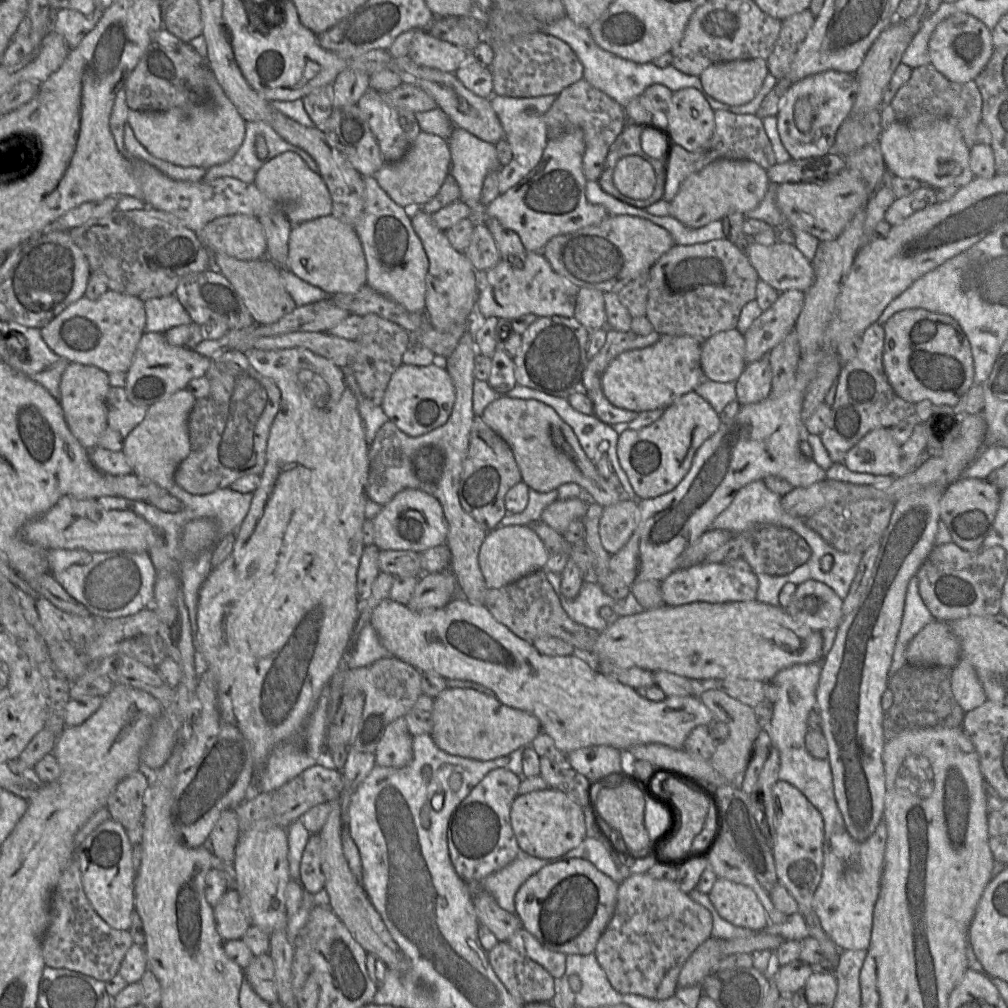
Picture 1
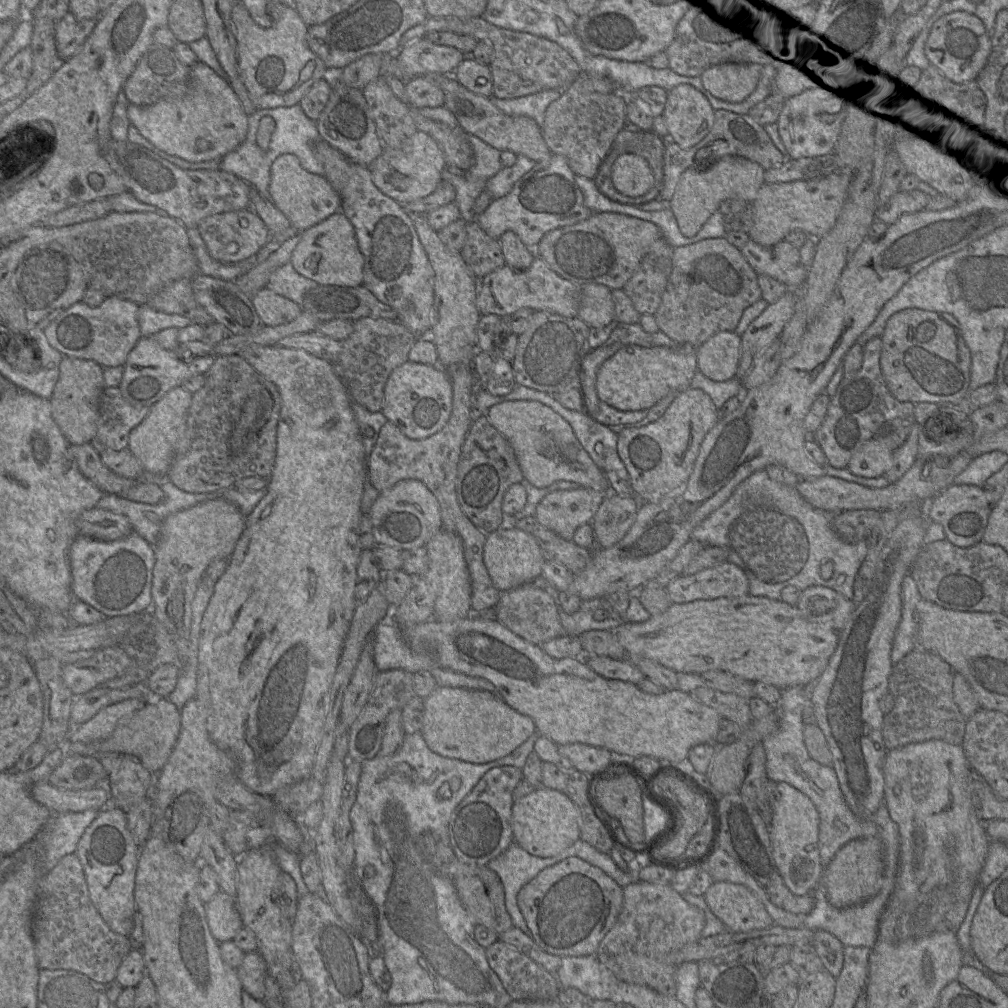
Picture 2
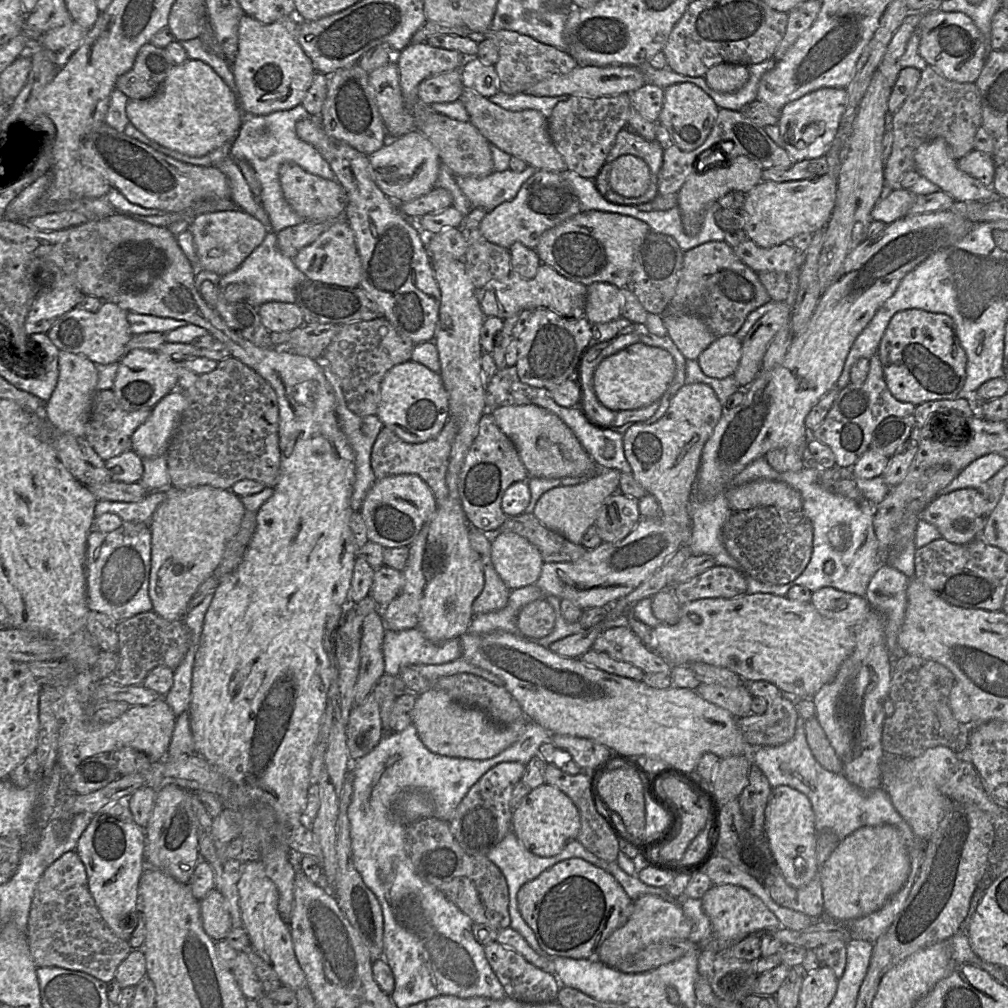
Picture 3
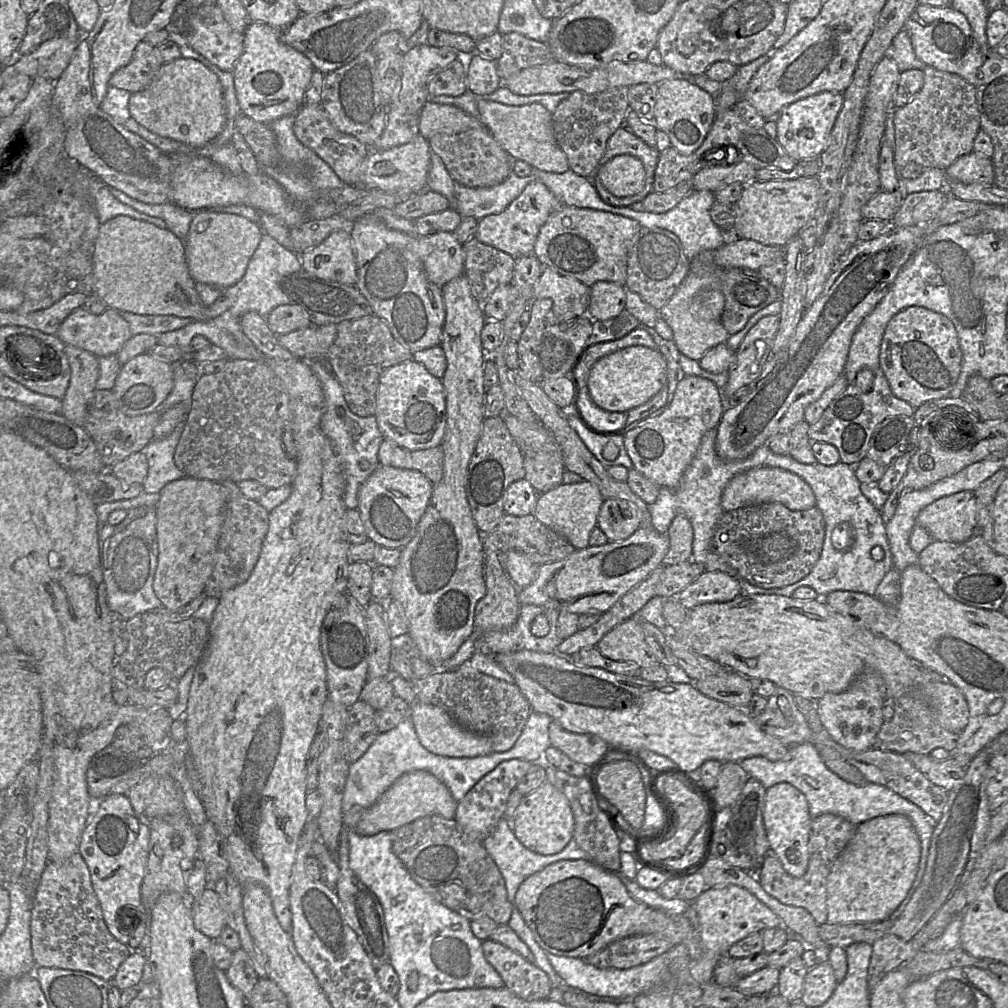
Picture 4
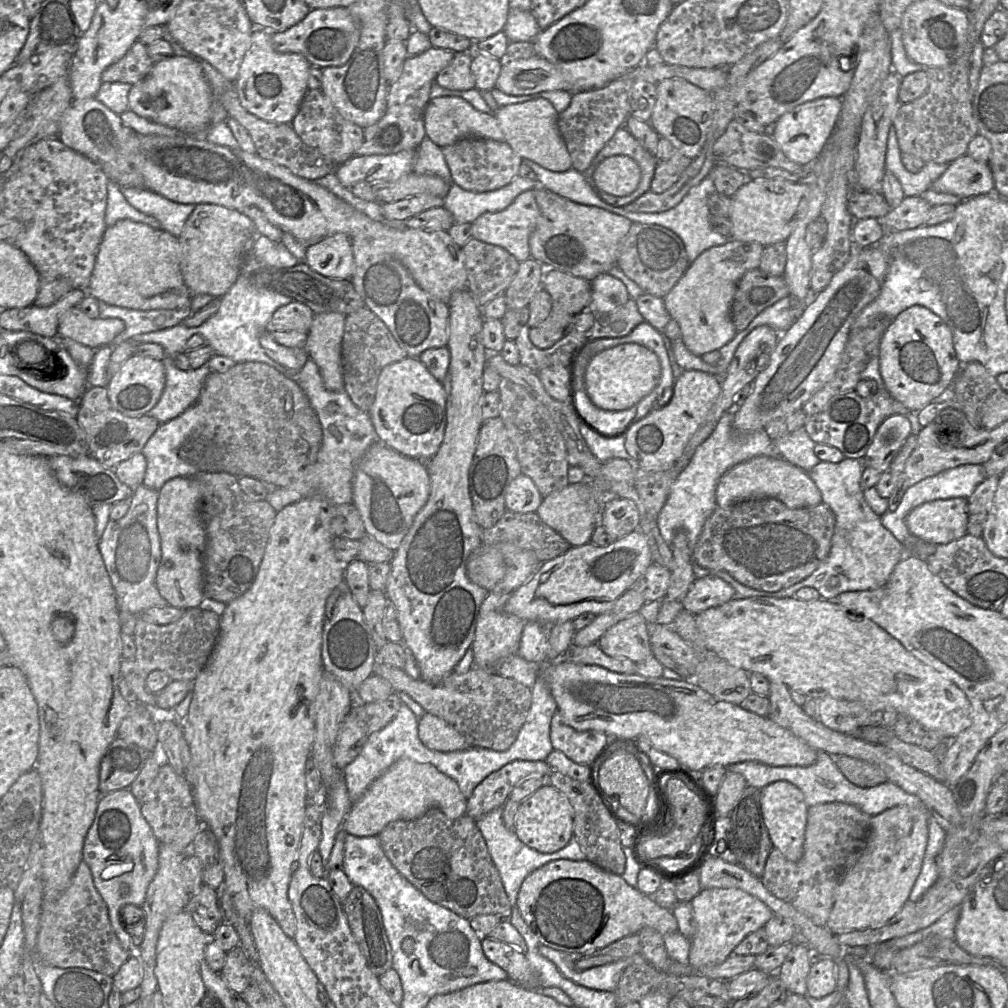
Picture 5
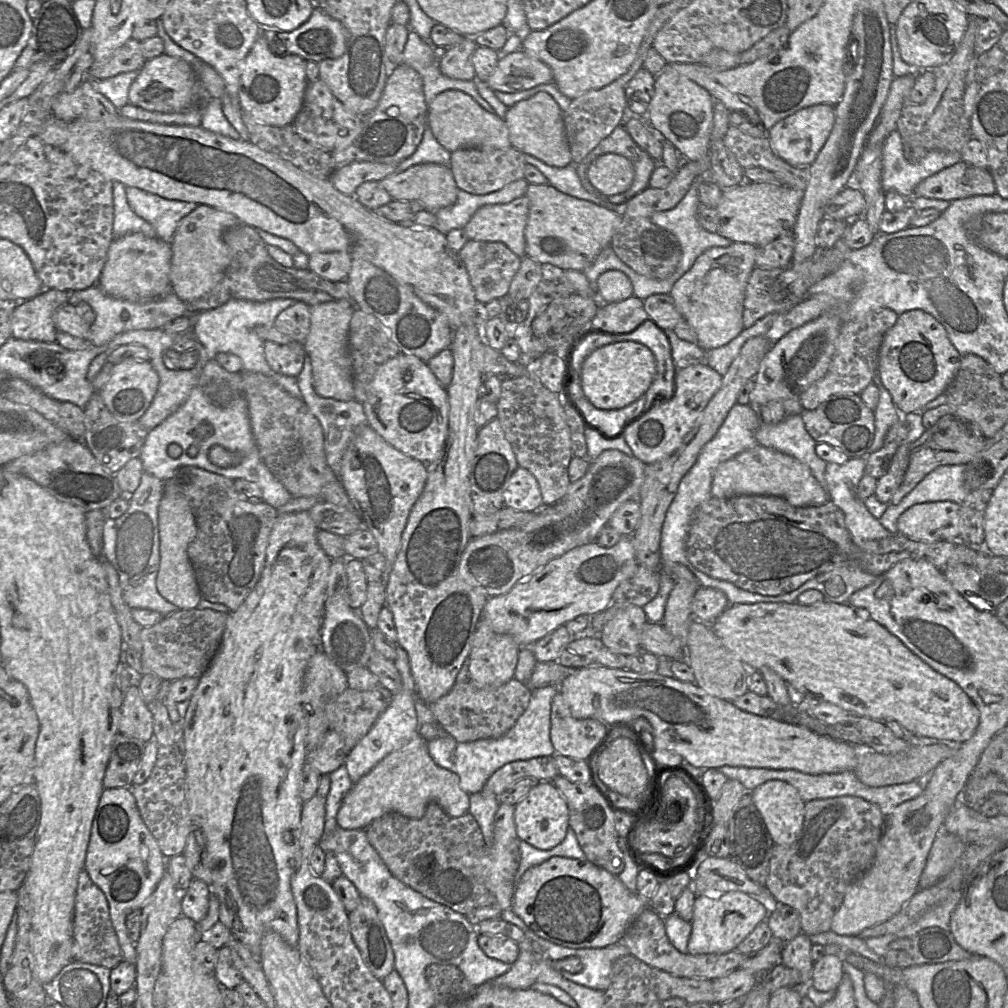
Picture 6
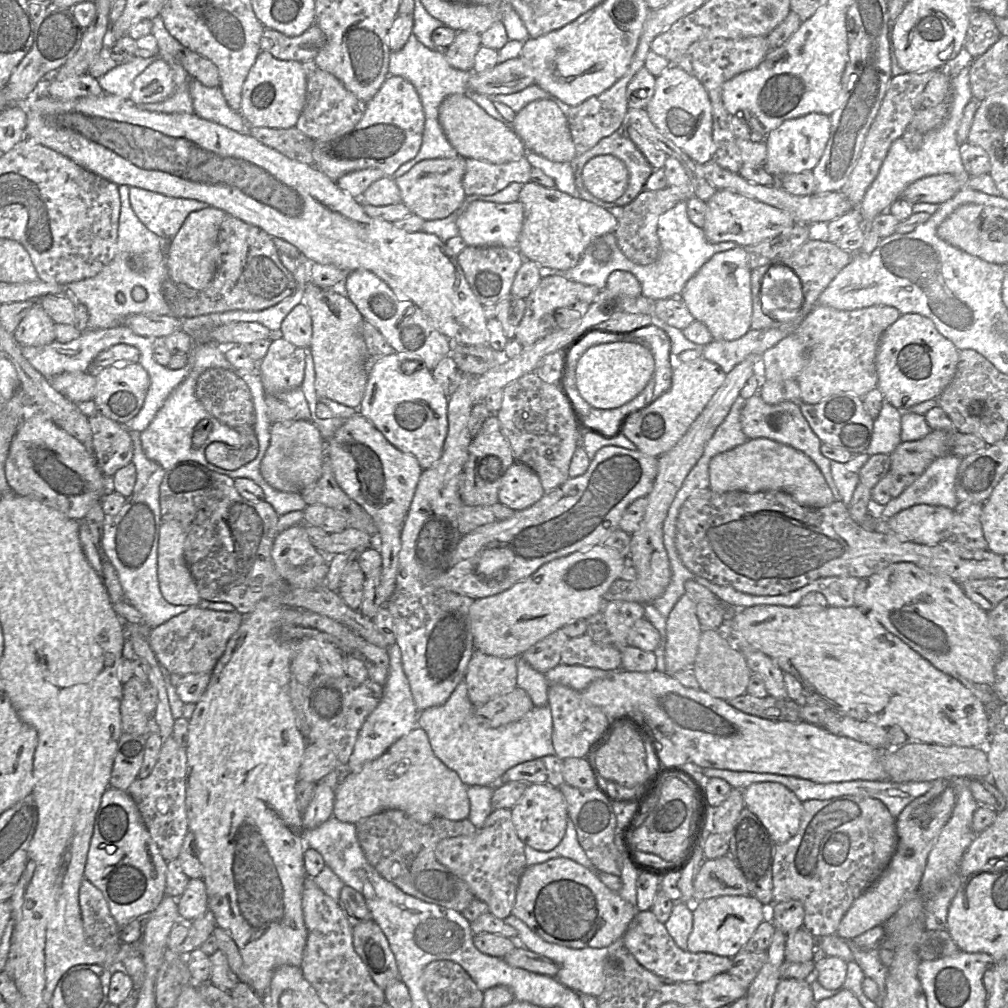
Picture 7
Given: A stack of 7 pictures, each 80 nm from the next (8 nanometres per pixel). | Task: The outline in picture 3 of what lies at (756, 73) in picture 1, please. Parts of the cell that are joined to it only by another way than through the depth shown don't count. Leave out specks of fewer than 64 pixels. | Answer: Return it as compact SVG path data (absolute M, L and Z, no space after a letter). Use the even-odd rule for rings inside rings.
M720 63L711 67L704 78L707 85L718 92L735 92L742 88L750 77L746 65Z

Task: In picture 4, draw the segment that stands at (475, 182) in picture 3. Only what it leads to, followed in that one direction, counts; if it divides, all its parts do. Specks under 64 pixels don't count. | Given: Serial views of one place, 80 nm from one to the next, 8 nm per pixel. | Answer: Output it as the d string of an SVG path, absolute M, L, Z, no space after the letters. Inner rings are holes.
M531 171L530 175L524 177L510 172L504 181L490 187L467 187L454 181L456 211L461 217L474 217L477 220L490 214L500 213L533 180L535 178Z

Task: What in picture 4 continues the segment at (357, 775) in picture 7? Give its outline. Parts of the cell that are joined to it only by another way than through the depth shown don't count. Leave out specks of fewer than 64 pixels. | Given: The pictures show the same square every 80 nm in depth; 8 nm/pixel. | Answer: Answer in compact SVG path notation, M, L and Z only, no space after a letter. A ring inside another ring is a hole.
M414 770L400 776L359 819L356 832L361 836L372 836L383 831L392 831L416 819L428 815L439 815L454 819L458 802L449 789L434 775L424 770Z

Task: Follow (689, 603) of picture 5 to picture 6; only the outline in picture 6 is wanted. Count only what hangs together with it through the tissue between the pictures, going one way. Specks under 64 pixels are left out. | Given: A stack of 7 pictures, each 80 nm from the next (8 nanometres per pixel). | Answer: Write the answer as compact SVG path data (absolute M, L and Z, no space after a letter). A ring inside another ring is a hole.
M698 587L692 601L694 619L711 624L730 605L726 595L717 589Z

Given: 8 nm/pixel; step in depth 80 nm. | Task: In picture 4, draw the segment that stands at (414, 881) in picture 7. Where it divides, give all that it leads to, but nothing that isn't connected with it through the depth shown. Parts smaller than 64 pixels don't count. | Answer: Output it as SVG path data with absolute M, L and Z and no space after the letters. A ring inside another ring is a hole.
M428 815L391 831L392 849L411 878L437 902L469 921L488 918L505 925L512 913L505 880L482 841L470 839L454 819Z

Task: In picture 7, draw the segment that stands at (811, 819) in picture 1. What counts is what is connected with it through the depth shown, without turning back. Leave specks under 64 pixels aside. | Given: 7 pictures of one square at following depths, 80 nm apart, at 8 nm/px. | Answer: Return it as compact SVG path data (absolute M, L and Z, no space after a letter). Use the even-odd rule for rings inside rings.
M776 782L753 783L743 790L743 798L745 807L760 819L775 845L797 834L802 802L787 787Z

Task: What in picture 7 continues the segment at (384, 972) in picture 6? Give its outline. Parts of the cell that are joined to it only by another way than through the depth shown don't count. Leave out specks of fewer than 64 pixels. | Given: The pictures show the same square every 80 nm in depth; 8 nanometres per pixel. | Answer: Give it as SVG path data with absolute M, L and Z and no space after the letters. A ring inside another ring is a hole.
M374 920L353 926L352 936L355 951L379 988L384 991L391 982L399 979L395 956L385 934Z

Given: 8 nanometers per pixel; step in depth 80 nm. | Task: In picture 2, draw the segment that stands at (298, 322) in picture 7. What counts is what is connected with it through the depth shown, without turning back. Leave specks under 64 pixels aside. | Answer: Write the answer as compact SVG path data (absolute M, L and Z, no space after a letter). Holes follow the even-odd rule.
M266 286L251 297L252 304L264 326L278 326L296 319L302 309L300 305L281 296Z

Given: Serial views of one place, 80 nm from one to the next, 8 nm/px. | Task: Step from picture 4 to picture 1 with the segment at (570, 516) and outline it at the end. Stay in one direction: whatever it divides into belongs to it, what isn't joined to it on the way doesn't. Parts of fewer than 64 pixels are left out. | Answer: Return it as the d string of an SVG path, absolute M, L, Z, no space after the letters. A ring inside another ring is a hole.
M584 497L557 499L542 511L540 520L563 534L572 521L581 520L586 515L588 505L589 501Z

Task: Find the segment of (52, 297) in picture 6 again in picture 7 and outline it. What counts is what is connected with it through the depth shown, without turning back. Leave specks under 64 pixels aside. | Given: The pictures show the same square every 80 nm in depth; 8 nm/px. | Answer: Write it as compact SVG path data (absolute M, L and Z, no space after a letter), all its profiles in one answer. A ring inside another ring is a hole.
M38 300L21 320L13 333L20 346L44 346L55 340L55 322Z

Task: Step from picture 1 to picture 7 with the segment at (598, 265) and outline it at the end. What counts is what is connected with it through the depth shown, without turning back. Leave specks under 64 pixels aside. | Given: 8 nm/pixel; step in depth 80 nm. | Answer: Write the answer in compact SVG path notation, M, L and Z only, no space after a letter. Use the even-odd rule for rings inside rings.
M532 181L523 185L518 201L524 209L524 221L517 250L523 260L534 261L540 267L567 271L578 263L588 246L603 235L614 232L618 225L618 219L606 208L579 197L573 197L556 187L547 188Z

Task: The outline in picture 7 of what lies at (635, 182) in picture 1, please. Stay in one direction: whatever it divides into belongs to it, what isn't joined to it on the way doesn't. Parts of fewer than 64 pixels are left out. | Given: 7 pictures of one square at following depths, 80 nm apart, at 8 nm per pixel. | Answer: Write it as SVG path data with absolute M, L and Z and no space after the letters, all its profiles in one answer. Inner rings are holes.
M598 155L589 160L582 170L582 181L589 193L603 202L612 203L627 188L628 170L613 155Z

